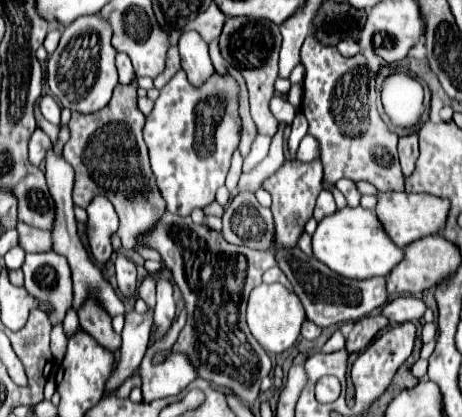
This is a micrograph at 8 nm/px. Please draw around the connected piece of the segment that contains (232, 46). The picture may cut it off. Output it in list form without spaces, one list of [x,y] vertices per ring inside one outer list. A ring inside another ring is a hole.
[[[227,17],[223,33],[219,37],[219,49],[223,59],[237,67],[247,83],[249,89],[249,103],[251,103],[251,117],[257,125],[261,135],[273,137],[277,133],[277,119],[269,111],[269,99],[273,97],[273,83],[277,79],[277,59],[281,47],[281,31],[279,25],[267,19],[253,19],[253,17]]]

